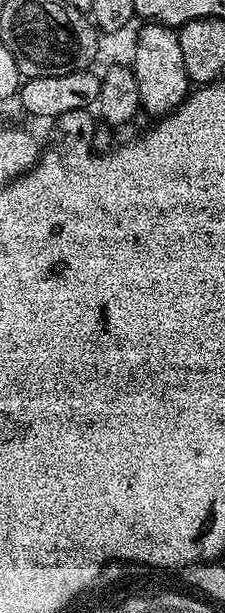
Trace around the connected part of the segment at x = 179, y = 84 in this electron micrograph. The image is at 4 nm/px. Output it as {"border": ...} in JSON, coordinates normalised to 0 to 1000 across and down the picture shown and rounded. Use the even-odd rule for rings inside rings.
{"border":[[[649,36],[618,44],[587,113],[618,137],[627,181],[680,192],[716,192],[796,176],[849,148],[853,139],[818,114],[818,93],[800,83],[787,51],[733,41]]]}

